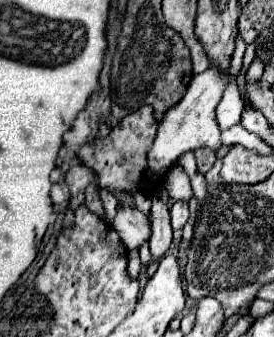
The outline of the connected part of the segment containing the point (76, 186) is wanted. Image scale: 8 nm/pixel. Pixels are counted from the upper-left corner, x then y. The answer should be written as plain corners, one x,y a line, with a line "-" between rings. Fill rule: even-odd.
83,163
73,165
67,171
65,179
67,179
69,189
71,189
71,201
69,201
71,209
77,209
85,201
85,187
89,187
89,185
99,187
97,185
97,175
93,175
93,171
87,165
83,165

